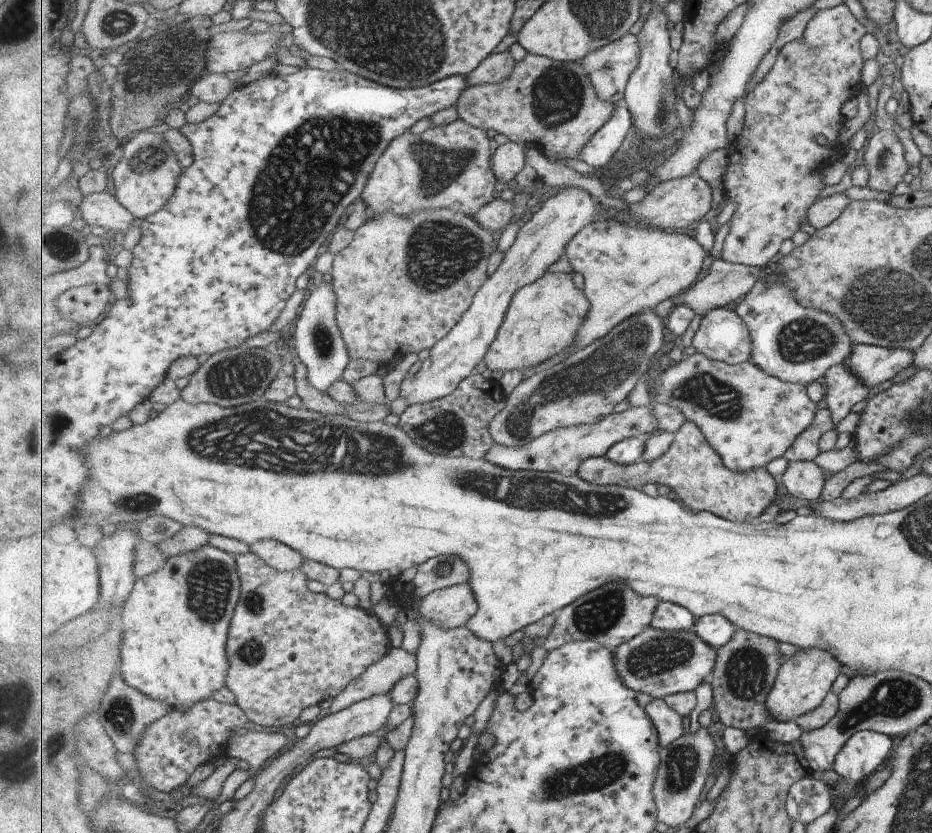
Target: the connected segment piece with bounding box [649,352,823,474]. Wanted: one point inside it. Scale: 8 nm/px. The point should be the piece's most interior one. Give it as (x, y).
(752, 418)

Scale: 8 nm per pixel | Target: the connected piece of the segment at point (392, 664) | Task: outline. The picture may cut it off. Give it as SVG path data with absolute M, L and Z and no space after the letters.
M392 648L382 662L370 666L362 678L354 680L340 696L334 698L332 706L324 714L337 714L372 696L389 694L402 678L417 674L418 670L416 653Z

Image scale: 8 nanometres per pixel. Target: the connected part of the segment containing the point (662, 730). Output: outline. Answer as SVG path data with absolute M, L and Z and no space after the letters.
M656 699L647 707L648 714L655 721L656 728L659 729L661 745L663 747L675 744L682 736L686 736L684 728L684 714L671 708L666 699Z

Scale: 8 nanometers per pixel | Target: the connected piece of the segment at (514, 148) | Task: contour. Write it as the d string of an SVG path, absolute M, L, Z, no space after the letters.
M510 141L494 152L494 168L496 177L503 184L516 181L518 174L524 170L526 164L526 152L533 146L524 142Z

